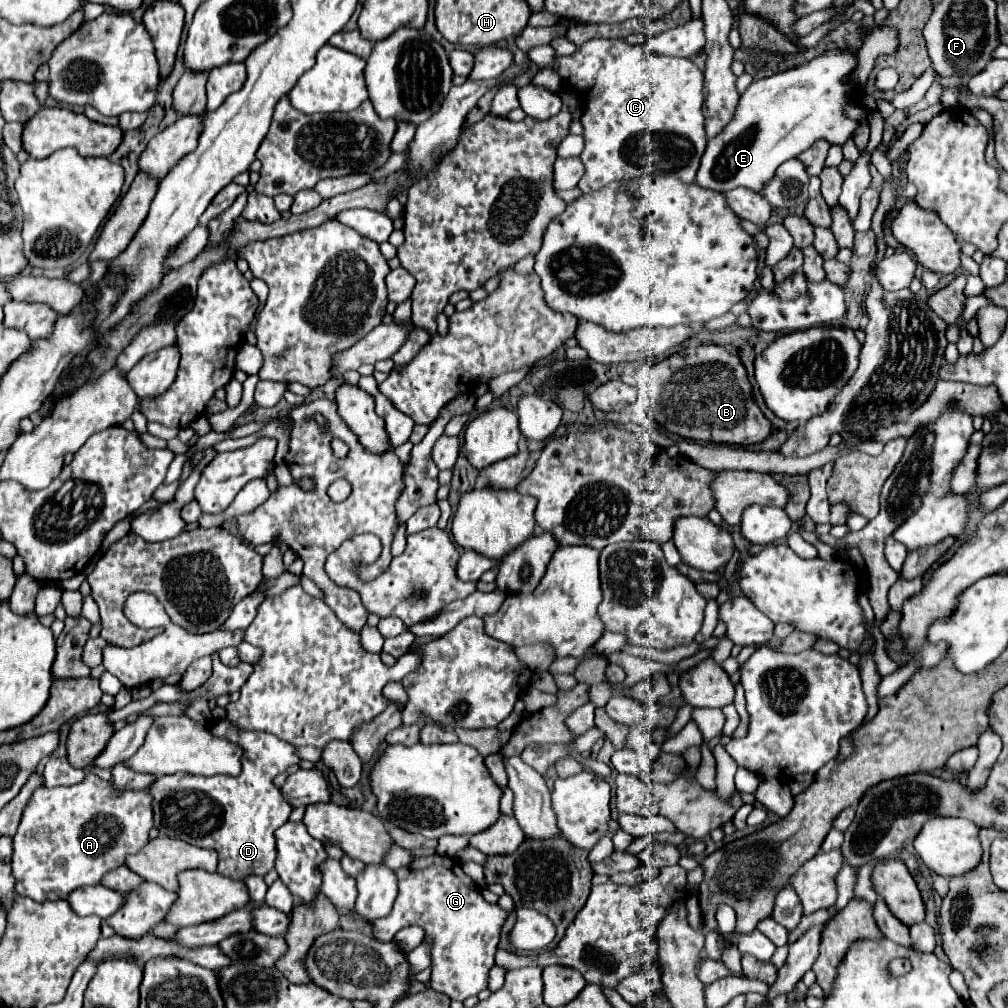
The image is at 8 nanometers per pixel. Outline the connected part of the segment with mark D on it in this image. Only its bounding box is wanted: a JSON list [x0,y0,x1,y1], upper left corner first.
[148,721,300,881]

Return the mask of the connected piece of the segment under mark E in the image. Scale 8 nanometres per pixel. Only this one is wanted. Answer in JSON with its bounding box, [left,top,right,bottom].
[696,47,859,191]

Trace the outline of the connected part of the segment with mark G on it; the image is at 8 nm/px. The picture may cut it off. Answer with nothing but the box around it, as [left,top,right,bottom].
[372,857,508,1001]

